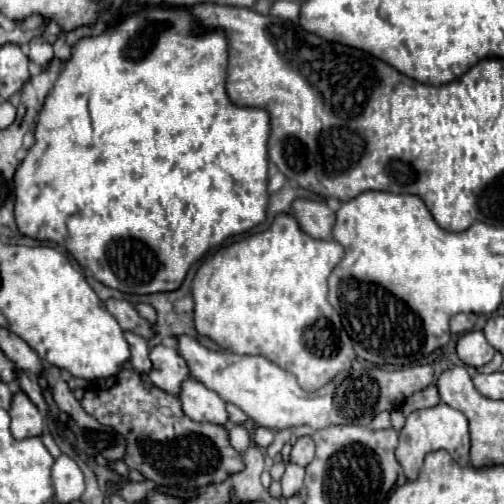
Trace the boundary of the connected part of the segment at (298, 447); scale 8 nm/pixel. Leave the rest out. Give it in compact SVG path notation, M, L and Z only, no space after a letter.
M302 436L296 440L290 452L290 462L298 466L306 466L314 456L314 440L310 436Z

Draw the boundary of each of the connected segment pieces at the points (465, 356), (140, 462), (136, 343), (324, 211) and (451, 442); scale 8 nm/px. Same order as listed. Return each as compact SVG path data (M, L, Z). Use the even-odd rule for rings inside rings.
M472 330L472 332L466 332L458 338L456 342L456 352L458 352L458 358L466 364L466 366L474 366L474 368L480 368L484 366L486 362L492 360L494 356L494 348L486 342L484 338L484 332L480 330Z
M124 366L118 372L118 380L108 390L86 392L82 406L90 412L94 404L94 416L100 424L108 424L120 432L126 440L126 454L122 462L138 470L144 478L156 482L156 486L206 486L212 482L222 482L228 476L244 470L242 454L238 454L228 440L226 426L210 422L194 422L180 410L176 396L166 394L164 390L142 384L138 372L130 366Z
M124 332L124 338L130 346L130 364L140 372L146 374L152 368L152 362L148 360L148 342L142 336L136 336L134 332Z
M298 198L294 200L292 210L300 224L300 230L306 232L308 236L320 240L332 236L332 224L336 222L336 214L326 206L326 202Z
M440 402L432 408L424 408L424 410L416 410L406 418L404 428L400 430L400 444L396 448L396 460L402 466L404 474L408 480L416 480L418 470L422 466L422 460L428 452L434 450L446 450L460 466L468 466L470 464L470 436L468 436L468 420L466 416L456 410L450 408L448 404Z

